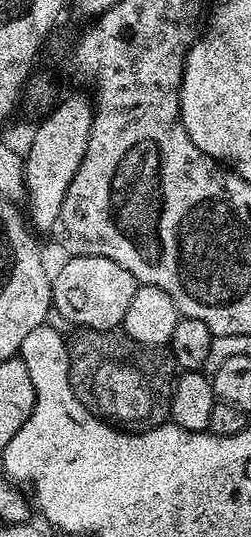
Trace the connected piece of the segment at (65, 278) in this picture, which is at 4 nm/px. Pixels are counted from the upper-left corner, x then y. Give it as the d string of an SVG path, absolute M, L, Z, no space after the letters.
M70 256L65 259L67 262L52 274L50 284L50 300L53 309L58 310L58 314L66 322L71 322L71 327L85 328L87 330L114 330L121 327L124 320L124 312L128 308L128 303L132 301L132 296L136 288L140 285L128 272L128 268L120 268L116 260L108 260L104 256Z

